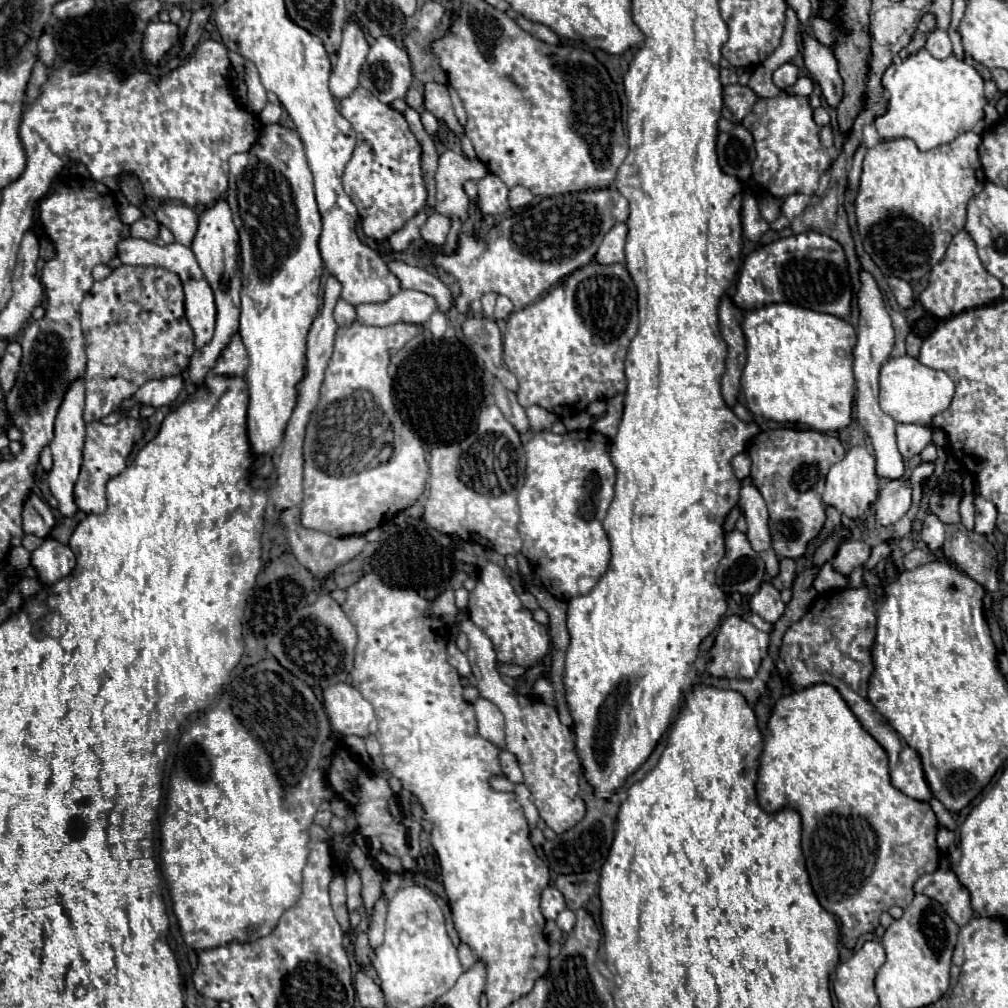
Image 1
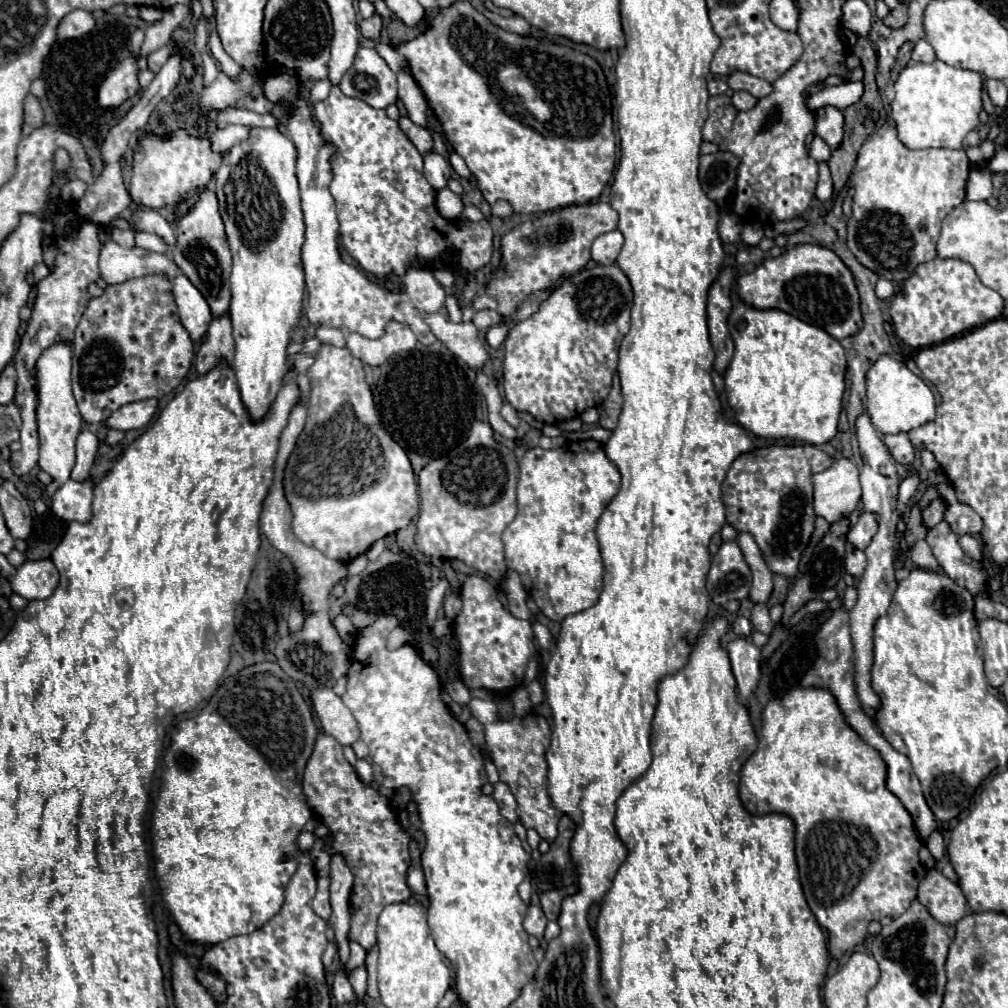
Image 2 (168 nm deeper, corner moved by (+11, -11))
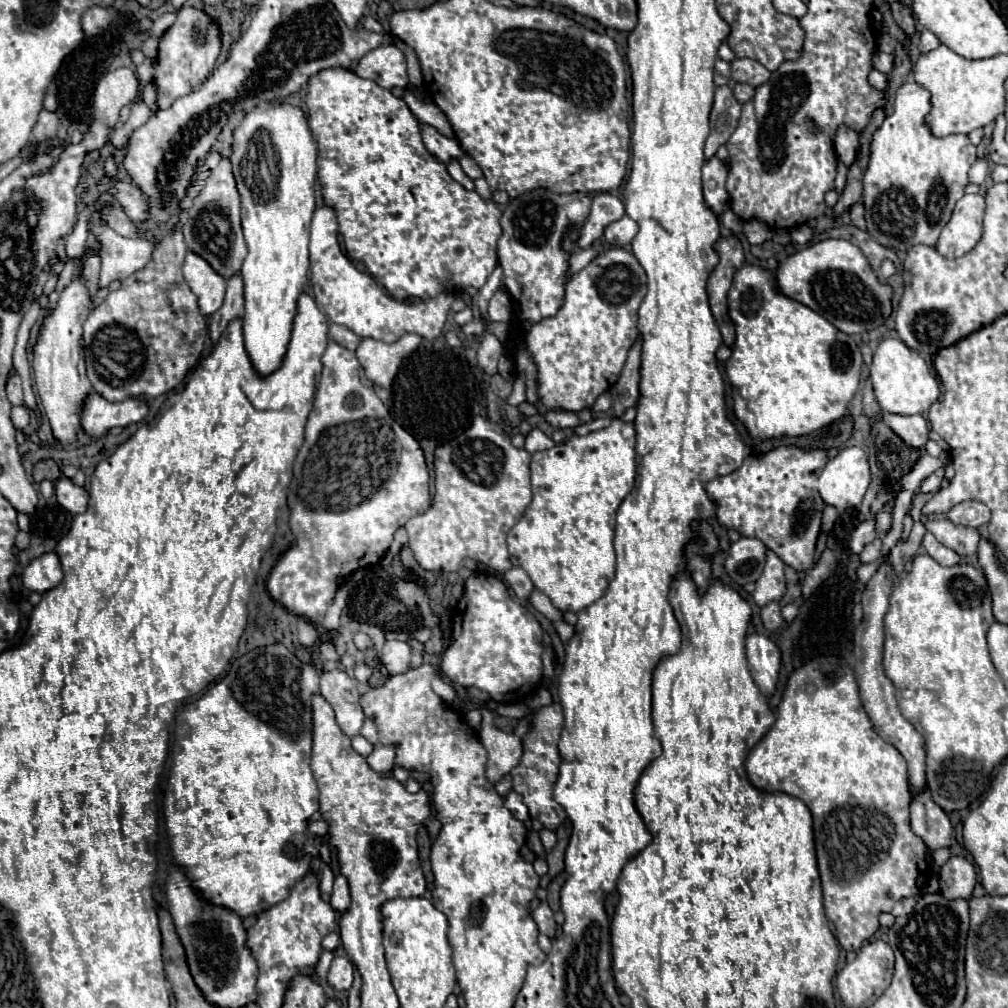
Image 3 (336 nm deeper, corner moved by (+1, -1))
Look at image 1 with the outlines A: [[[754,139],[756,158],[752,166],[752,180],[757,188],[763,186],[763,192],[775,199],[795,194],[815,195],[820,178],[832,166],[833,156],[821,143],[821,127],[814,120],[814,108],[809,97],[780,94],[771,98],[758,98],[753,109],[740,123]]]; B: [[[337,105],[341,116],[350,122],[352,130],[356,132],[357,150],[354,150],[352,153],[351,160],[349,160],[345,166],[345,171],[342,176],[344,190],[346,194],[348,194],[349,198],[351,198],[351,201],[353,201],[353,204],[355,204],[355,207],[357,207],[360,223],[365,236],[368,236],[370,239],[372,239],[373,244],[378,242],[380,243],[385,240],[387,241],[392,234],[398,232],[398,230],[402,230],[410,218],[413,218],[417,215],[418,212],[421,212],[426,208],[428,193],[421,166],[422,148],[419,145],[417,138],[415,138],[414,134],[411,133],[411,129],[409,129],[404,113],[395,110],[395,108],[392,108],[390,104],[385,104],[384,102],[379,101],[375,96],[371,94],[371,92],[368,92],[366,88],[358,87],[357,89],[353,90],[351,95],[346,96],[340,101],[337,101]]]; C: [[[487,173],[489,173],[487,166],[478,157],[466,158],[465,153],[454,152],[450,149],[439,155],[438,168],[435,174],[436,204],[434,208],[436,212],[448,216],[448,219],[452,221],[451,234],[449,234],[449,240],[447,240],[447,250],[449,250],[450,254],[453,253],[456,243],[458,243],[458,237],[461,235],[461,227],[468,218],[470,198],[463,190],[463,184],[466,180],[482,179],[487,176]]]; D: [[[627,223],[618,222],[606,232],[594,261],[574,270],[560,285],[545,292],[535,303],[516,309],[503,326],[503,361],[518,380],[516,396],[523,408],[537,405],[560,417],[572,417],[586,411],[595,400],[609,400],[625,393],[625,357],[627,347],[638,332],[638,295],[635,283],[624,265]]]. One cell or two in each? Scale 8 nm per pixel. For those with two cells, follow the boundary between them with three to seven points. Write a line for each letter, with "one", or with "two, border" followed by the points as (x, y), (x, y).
A: one
B: one
C: one
D: two, border (594, 261), (604, 264), (623, 263)

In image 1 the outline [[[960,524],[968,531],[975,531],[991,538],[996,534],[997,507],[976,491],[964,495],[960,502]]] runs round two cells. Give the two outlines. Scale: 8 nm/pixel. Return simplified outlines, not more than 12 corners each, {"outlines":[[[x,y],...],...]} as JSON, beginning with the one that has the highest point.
{"outlines":[[[975,491],[960,502],[960,524],[974,531]],[[976,491],[974,531],[996,534],[997,507]]]}

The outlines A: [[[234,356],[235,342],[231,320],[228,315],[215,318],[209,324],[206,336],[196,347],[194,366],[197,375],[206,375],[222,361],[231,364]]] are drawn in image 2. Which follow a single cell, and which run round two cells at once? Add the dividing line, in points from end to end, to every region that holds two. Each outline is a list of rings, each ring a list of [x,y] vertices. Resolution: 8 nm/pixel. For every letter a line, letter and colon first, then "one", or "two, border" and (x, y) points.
A: one

